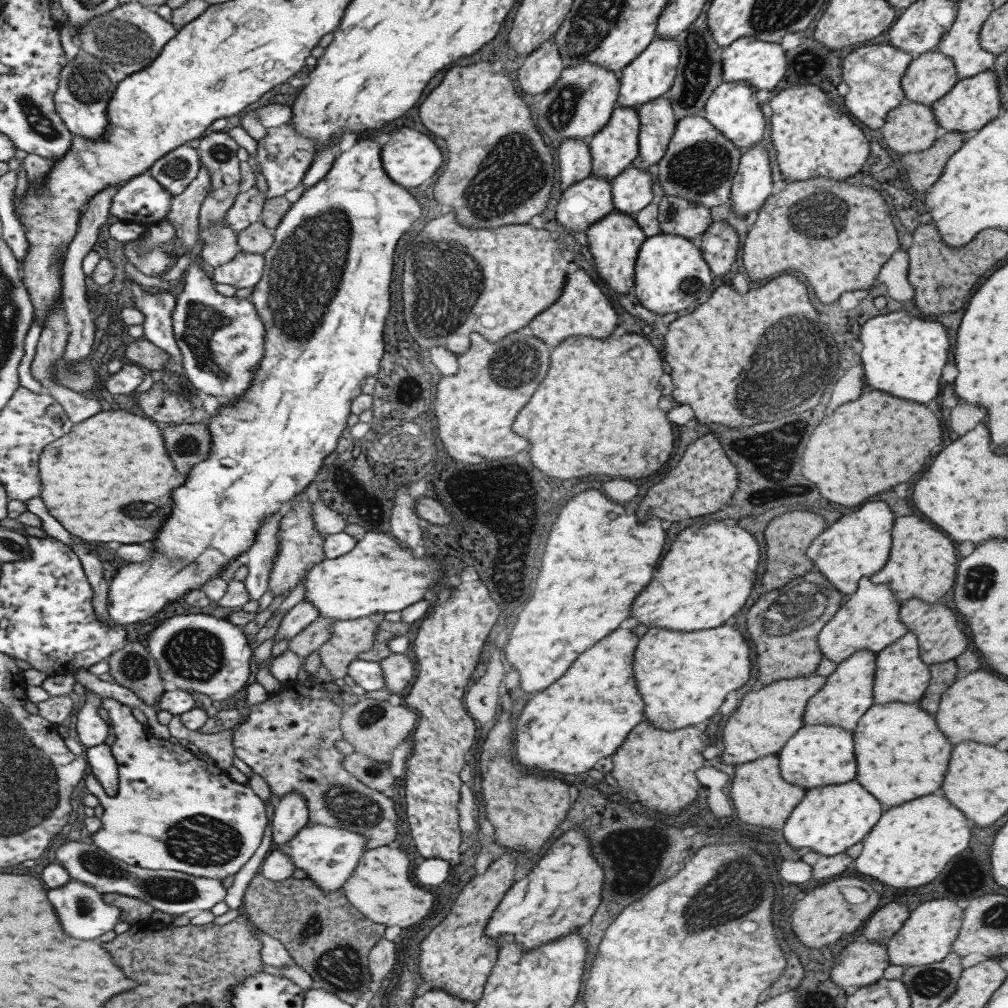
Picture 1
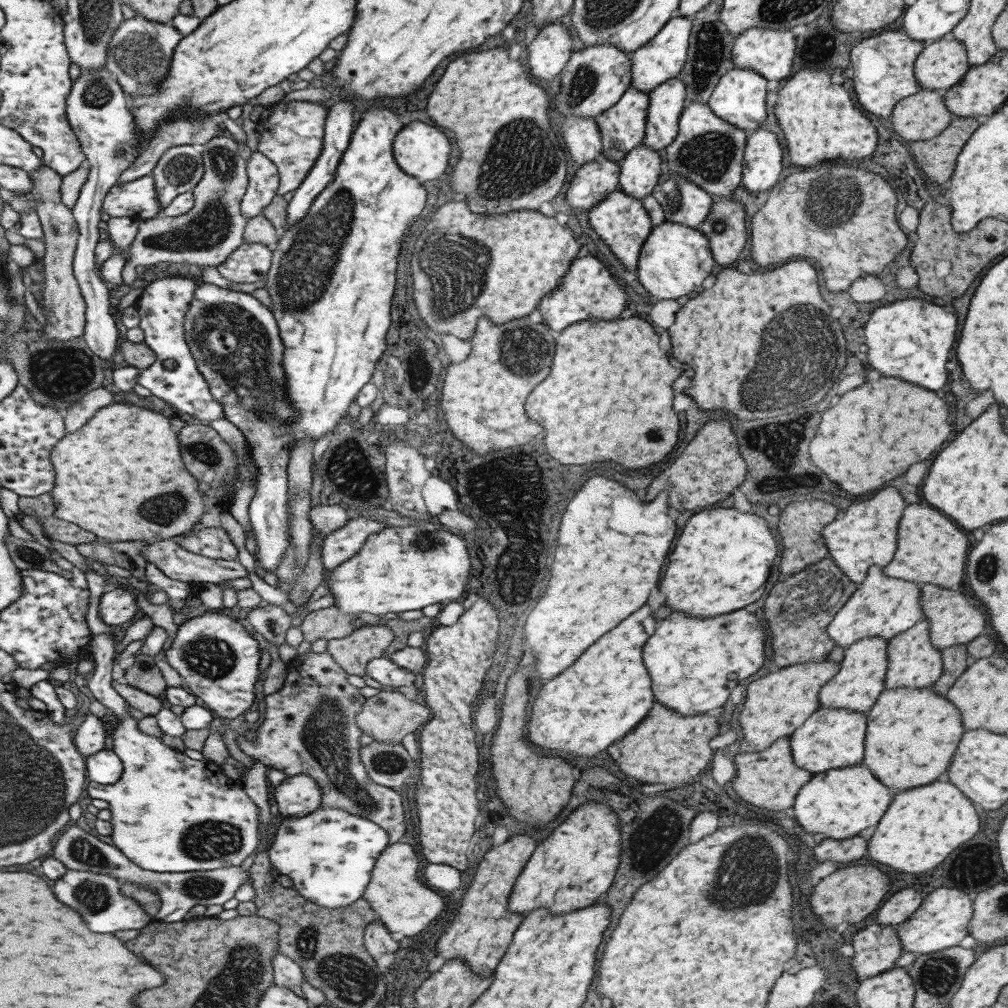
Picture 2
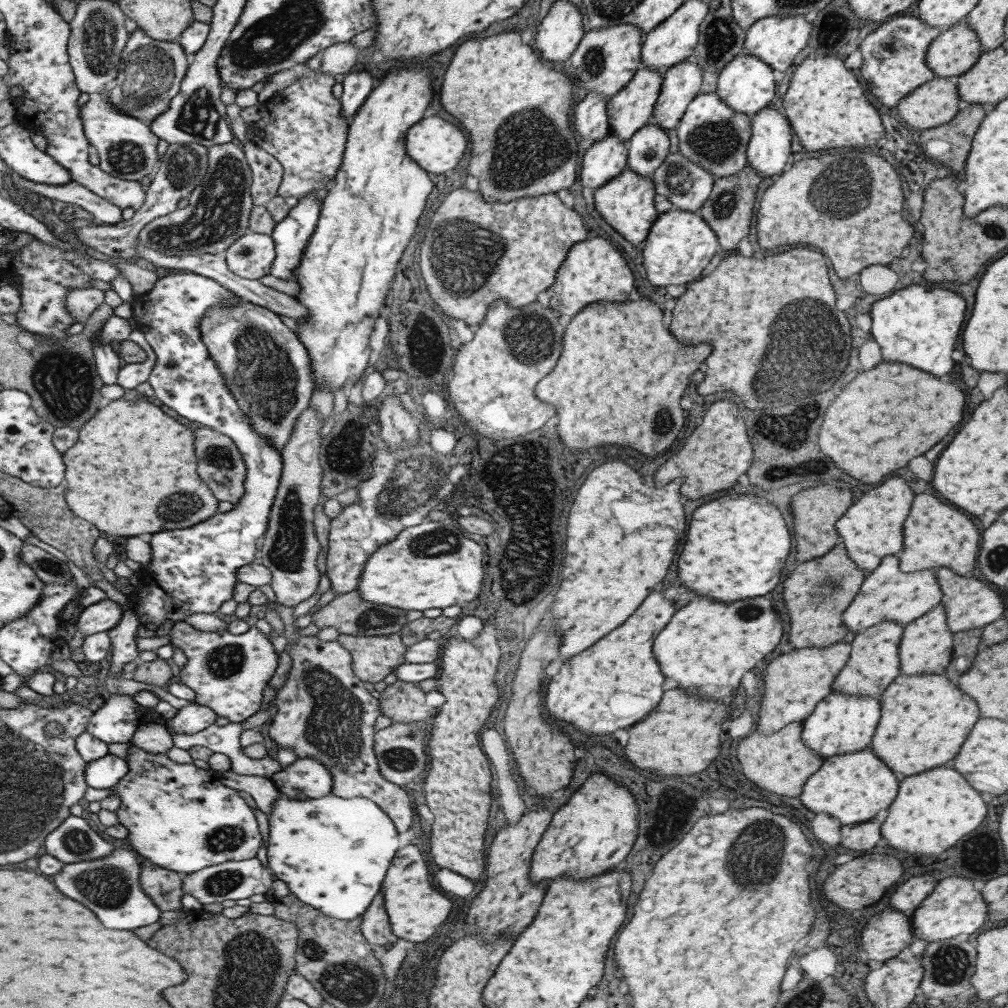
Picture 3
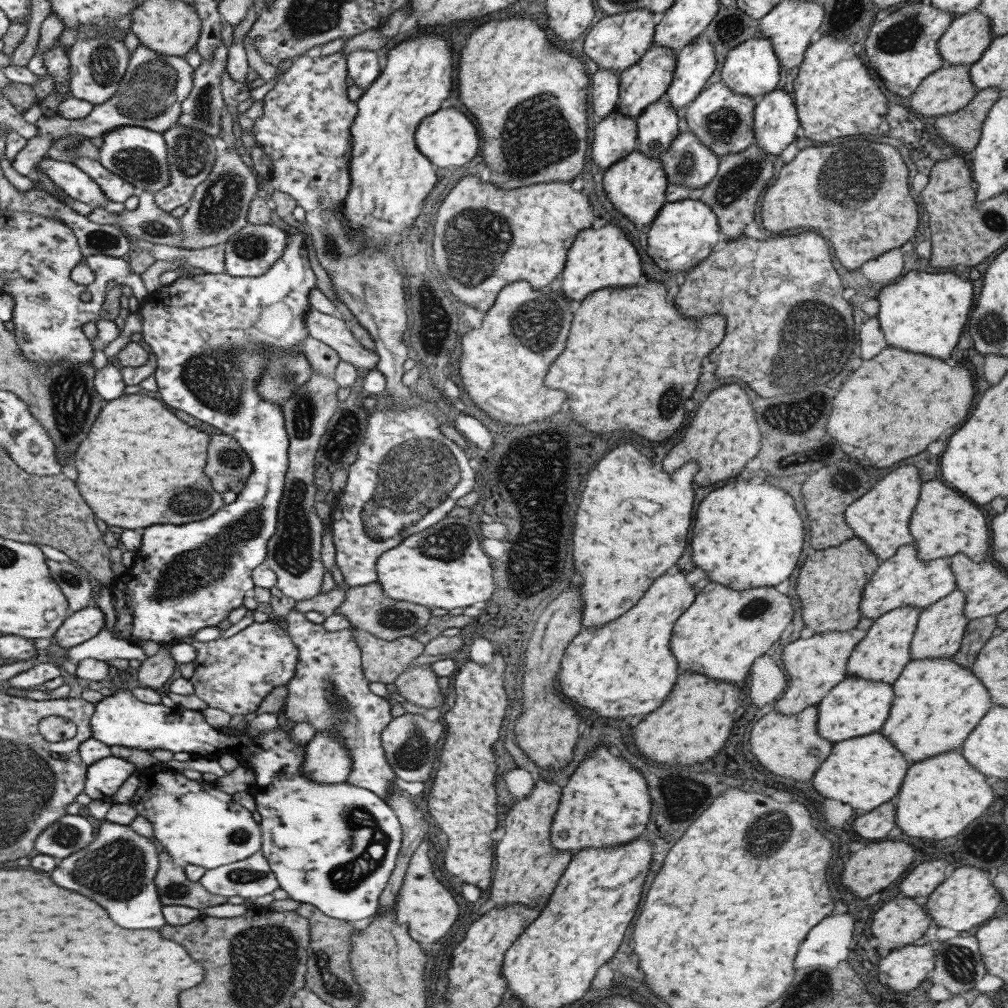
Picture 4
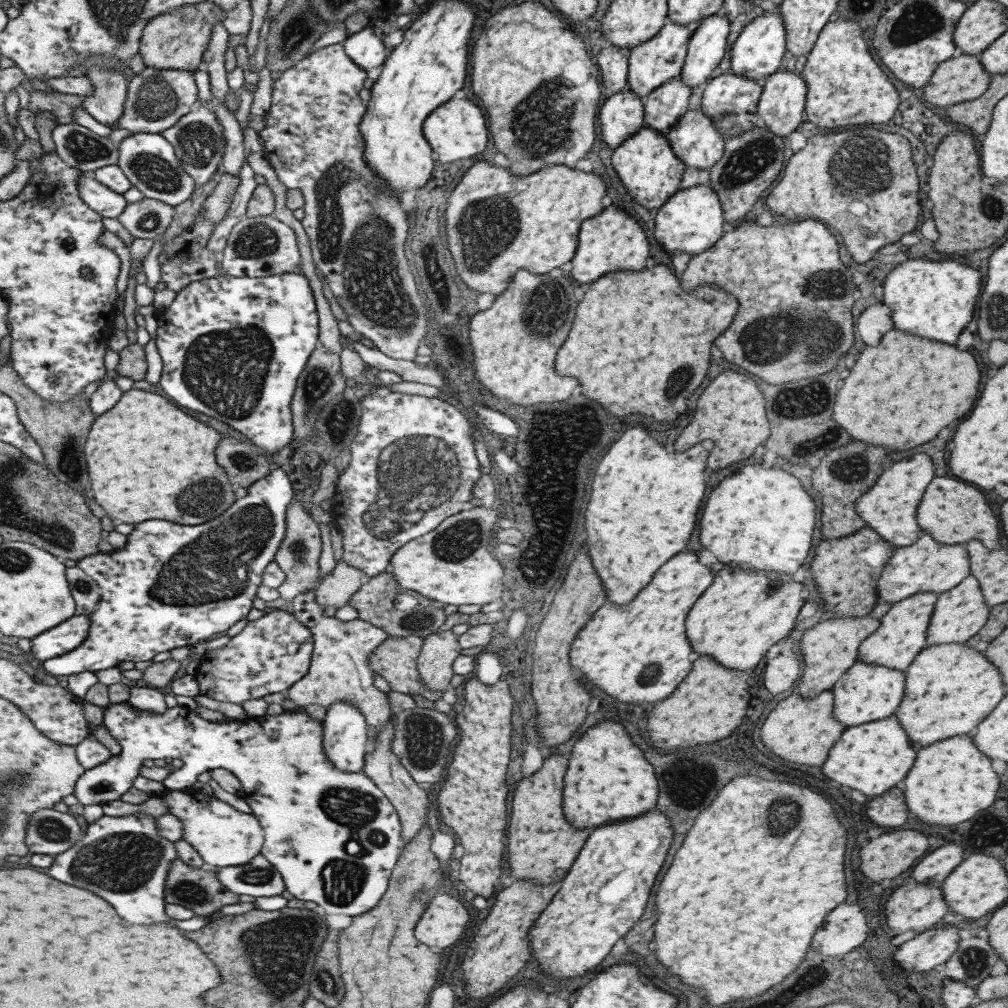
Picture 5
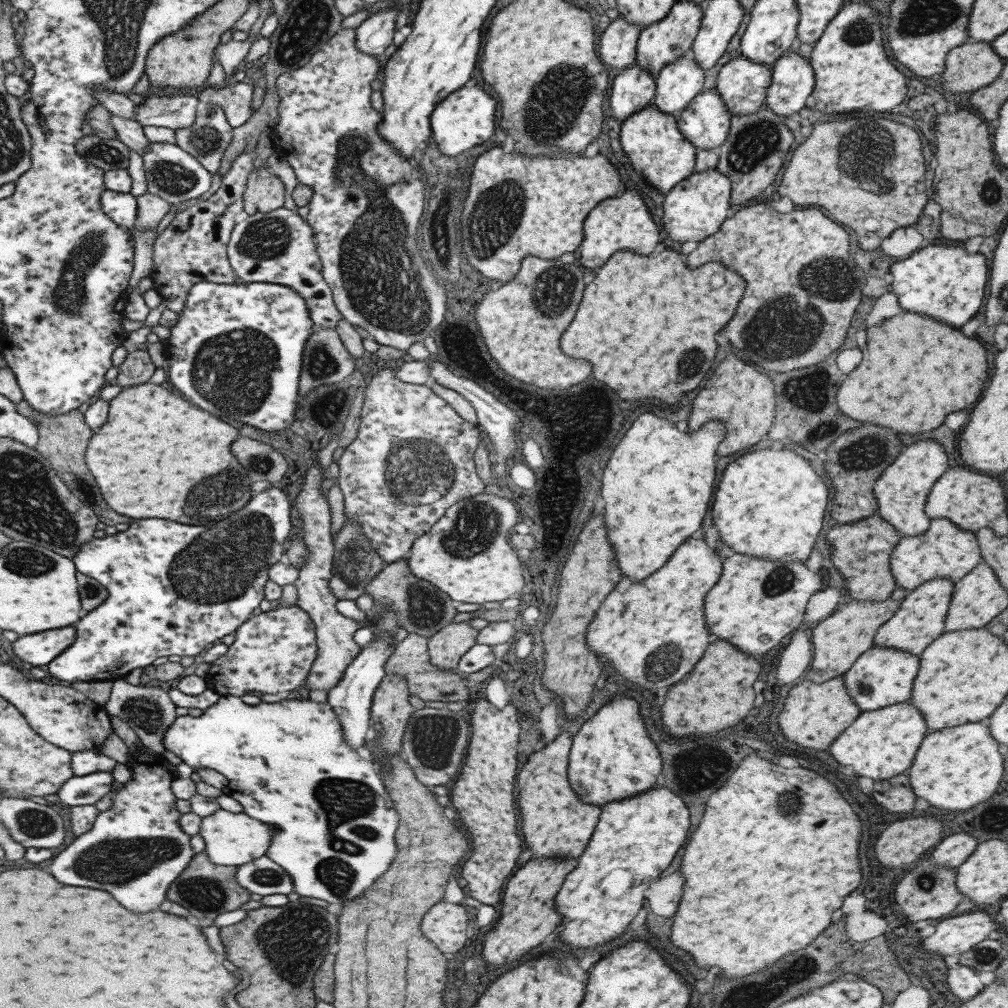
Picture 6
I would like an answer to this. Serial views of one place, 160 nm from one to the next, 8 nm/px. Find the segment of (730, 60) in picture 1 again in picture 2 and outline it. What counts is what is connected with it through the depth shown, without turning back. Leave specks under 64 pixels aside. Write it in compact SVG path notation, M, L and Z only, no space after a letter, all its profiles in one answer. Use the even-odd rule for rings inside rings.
M748 28L735 37L731 49L734 68L748 68L760 74L765 80L781 80L791 72L795 38L790 30L775 28Z

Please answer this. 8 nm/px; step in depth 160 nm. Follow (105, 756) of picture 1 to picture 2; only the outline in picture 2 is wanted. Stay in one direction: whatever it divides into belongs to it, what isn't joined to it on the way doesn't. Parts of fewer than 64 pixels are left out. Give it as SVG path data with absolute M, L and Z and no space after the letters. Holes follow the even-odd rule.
M101 749L84 758L86 780L96 786L113 785L122 771L122 762L110 749Z

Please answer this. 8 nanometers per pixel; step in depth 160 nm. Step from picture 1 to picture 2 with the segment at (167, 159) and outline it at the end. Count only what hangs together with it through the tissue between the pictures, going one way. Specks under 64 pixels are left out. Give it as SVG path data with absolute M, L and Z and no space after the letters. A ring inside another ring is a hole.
M192 145L172 146L151 171L160 210L178 194L191 191L202 178L202 156Z

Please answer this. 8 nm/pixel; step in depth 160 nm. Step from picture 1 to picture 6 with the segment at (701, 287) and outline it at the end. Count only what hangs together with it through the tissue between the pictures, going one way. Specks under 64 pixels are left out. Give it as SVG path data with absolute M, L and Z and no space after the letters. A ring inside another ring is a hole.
M715 168L692 172L689 177L681 180L676 186L664 194L661 210L663 230L669 238L683 244L683 242L701 242L704 238L715 234L721 226L727 210L729 210L730 195L729 179Z

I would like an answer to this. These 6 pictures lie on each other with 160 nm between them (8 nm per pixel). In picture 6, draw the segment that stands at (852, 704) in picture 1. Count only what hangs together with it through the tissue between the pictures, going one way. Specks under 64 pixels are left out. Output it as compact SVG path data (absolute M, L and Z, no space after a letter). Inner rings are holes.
M932 578L917 586L900 600L897 610L873 635L872 646L894 648L908 654L918 654L943 633L943 625L953 586L950 578Z

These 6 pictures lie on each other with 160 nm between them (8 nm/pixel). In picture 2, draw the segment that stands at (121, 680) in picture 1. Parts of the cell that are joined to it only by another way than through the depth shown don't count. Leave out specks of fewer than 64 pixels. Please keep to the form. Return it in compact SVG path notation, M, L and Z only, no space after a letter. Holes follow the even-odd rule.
M139 651L133 656L133 665L124 670L123 683L160 698L167 686L159 670L152 664L152 658Z

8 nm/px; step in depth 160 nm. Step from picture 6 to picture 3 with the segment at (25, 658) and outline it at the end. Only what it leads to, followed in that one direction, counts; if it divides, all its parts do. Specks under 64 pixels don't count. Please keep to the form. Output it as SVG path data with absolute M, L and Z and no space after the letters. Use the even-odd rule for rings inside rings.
M102 599L94 604L81 608L77 619L72 623L77 625L79 632L90 635L103 632L114 627L121 618L124 607L110 599Z

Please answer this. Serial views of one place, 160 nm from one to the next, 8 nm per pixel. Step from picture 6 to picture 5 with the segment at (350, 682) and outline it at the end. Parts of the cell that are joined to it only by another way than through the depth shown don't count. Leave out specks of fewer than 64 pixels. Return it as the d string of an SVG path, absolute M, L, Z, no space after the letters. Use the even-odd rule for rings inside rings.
M334 702L322 720L321 748L326 759L341 772L362 770L366 757L367 725L363 715L350 702Z

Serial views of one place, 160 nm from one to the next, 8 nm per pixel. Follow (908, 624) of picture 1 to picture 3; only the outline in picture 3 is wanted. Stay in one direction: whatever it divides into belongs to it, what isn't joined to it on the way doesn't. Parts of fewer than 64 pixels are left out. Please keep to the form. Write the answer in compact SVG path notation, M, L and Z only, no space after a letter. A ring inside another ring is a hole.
M940 566L933 568L933 572L941 591L940 604L944 606L945 624L951 633L981 628L1002 616L1005 606L1001 594L999 590L991 588L991 584L969 575L959 576L952 570Z

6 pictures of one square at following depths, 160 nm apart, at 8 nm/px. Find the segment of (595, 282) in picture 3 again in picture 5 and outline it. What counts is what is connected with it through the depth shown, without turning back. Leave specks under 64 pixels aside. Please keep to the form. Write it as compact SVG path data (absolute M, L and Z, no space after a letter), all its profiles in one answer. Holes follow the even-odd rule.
M612 205L581 222L574 255L567 271L576 285L592 283L608 272L641 270L649 256L649 242L643 229L625 211Z

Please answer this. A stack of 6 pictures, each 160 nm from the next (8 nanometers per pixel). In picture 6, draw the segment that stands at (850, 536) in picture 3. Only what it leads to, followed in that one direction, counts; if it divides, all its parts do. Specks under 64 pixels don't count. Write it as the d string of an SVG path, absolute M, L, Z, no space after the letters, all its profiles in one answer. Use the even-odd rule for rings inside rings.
M919 440L896 456L895 460L885 468L885 472L873 483L875 513L898 532L899 538L917 536L929 526L930 519L925 516L924 504L929 488L943 474L943 470L947 470L947 458L943 448L937 442Z

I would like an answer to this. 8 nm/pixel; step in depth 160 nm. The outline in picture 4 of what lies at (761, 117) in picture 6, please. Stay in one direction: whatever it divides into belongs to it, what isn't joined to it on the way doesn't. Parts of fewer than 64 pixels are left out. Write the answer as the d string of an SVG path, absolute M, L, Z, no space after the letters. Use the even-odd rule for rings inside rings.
M754 142L745 150L718 157L715 177L705 185L696 197L706 204L717 217L719 232L728 240L742 236L743 229L753 220L755 200L769 186L773 178L775 156L765 154Z

